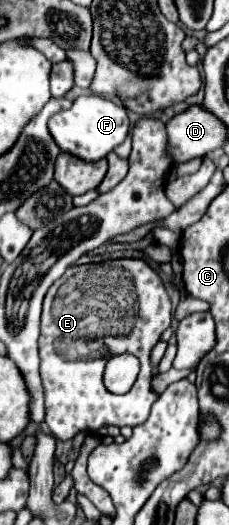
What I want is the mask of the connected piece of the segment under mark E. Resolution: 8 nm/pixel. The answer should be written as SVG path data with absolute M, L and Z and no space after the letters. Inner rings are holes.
M114 259L104 263L70 265L66 273L54 281L44 297L42 333L40 333L40 377L46 401L46 425L56 439L72 439L76 433L96 433L100 427L136 427L150 415L156 393L150 387L152 363L150 351L160 341L164 329L172 323L172 305L168 291L146 259ZM130 353L140 359L140 373L134 387L126 395L110 395L104 387L104 367L110 357Z

